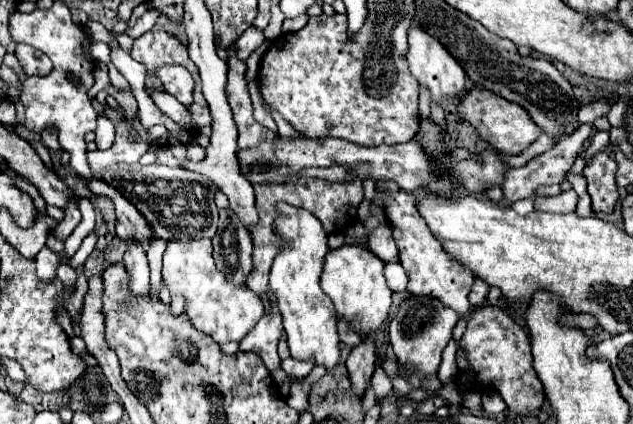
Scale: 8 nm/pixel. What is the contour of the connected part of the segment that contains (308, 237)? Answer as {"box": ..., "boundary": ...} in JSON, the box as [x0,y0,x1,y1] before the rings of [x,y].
{"box":[269,205,341,373],"boundary":[[[279,205],[279,213],[281,217],[275,227],[283,237],[283,247],[273,259],[269,285],[277,295],[291,357],[299,361],[313,359],[315,365],[321,365],[331,373],[341,361],[341,339],[337,333],[337,315],[333,303],[331,299],[327,299],[319,285],[323,261],[329,251],[327,233],[323,231],[319,219],[315,219],[315,215],[311,215],[309,211]]]}

